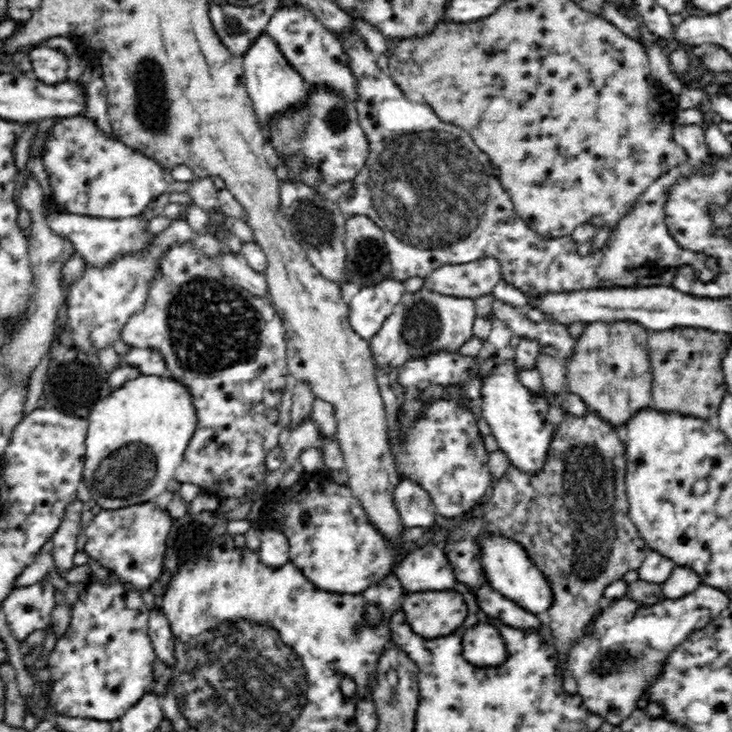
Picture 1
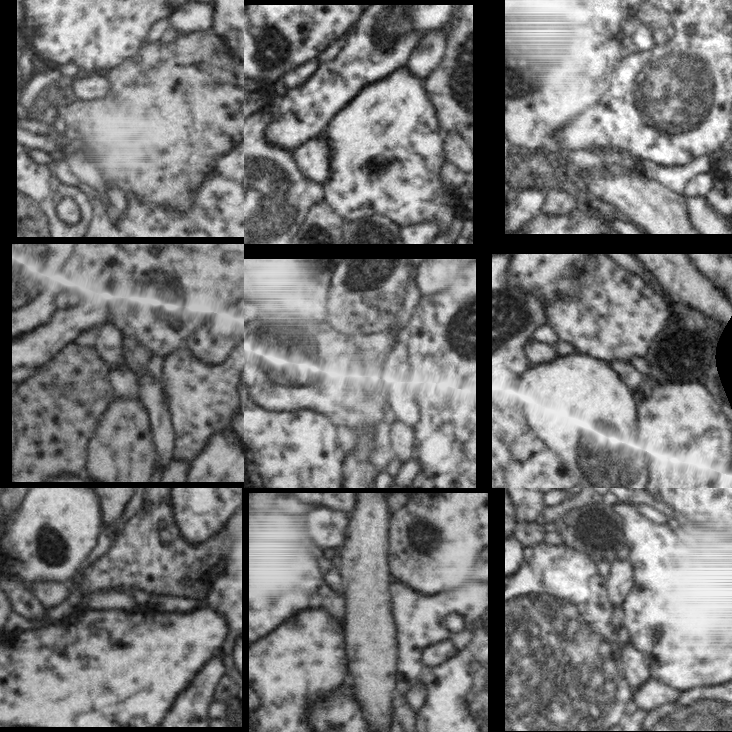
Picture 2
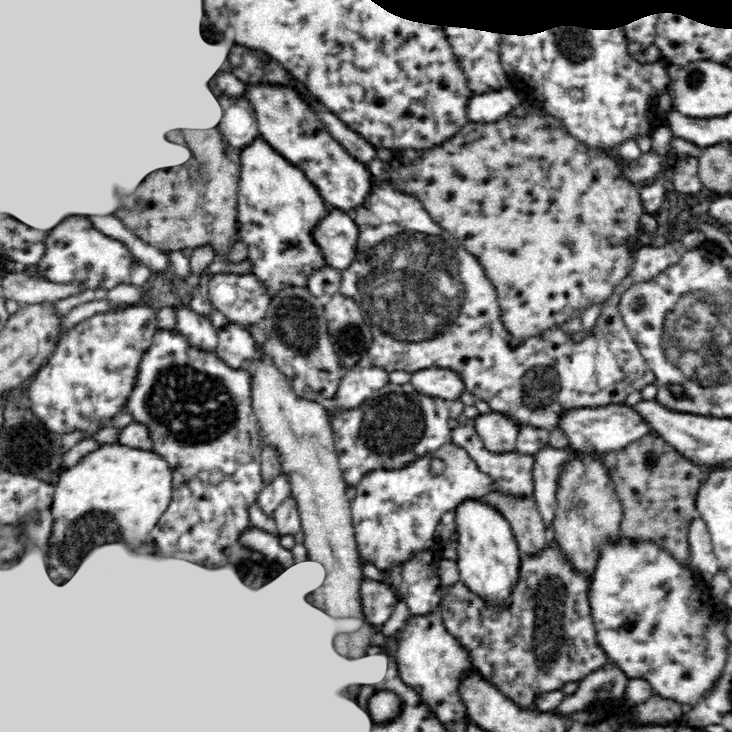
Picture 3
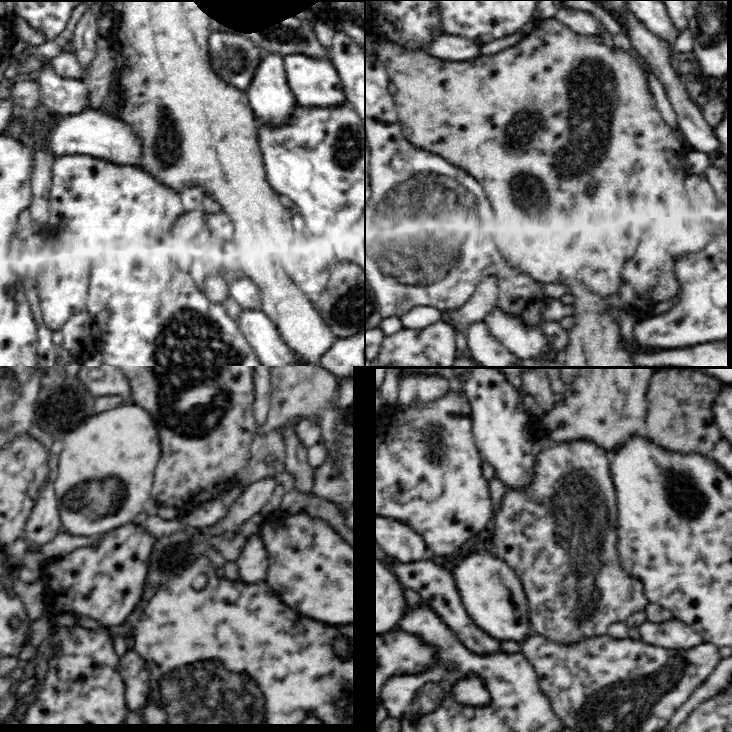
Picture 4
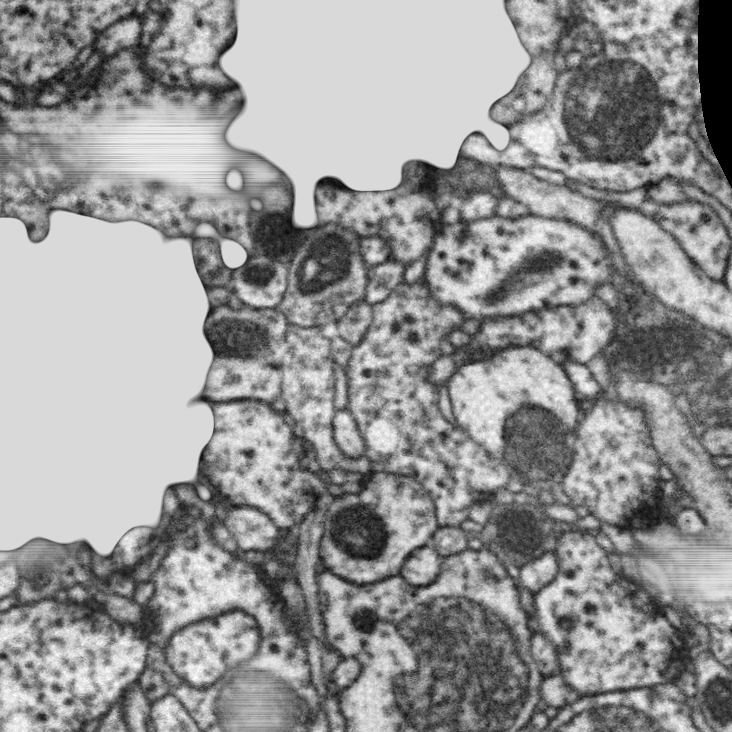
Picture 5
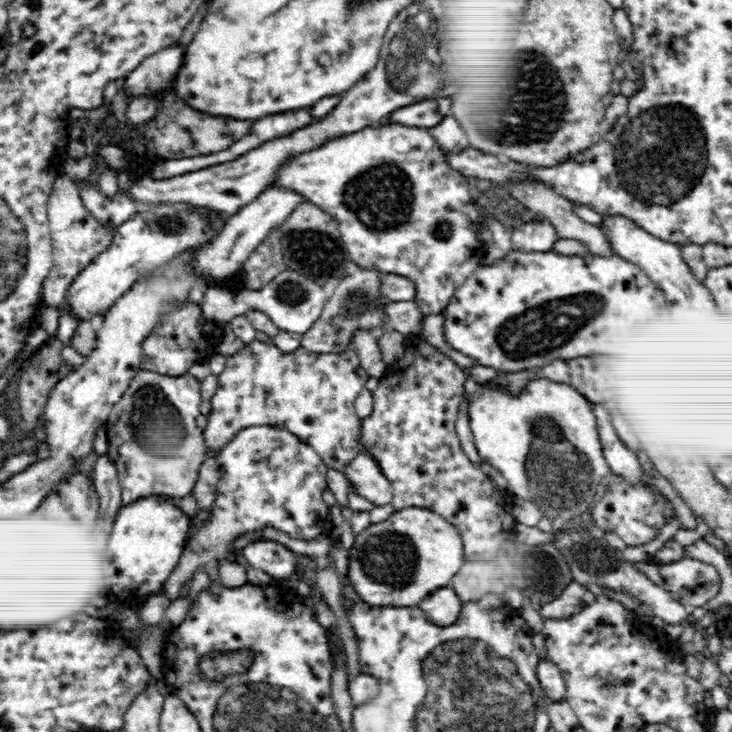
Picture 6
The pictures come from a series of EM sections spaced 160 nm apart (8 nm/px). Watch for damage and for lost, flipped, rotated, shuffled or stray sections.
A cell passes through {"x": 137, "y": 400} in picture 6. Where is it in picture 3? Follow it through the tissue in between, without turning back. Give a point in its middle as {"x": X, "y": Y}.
{"x": 511, "y": 473}

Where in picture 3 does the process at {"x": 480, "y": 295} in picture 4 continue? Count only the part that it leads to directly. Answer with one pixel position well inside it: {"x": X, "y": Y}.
{"x": 442, "y": 383}

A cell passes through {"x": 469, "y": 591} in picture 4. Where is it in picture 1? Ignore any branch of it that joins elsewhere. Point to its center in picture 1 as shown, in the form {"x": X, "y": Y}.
{"x": 510, "y": 573}

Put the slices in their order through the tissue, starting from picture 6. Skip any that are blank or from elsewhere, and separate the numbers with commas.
6, 5, 2, 3, 1, 4

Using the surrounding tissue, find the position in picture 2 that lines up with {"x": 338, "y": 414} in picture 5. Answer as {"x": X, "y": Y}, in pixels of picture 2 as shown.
{"x": 389, "y": 426}

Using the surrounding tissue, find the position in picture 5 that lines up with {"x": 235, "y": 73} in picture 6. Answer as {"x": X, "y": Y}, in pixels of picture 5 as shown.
{"x": 183, "y": 49}

